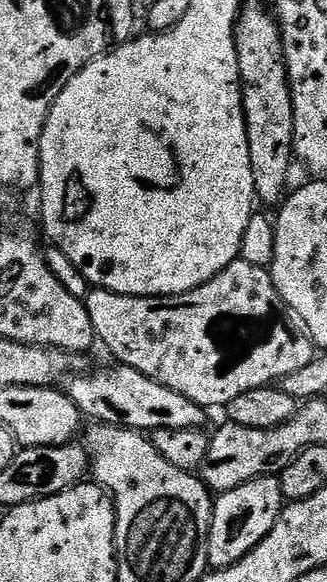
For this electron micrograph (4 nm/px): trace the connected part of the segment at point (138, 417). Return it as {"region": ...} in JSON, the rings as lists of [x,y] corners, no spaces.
{"region":[[[112,367],[116,368],[104,368],[89,376],[73,375],[67,381],[68,397],[72,399],[74,406],[78,406],[81,417],[88,419],[89,416],[92,422],[100,426],[119,426],[148,434],[158,428],[186,430],[205,427],[205,408],[198,402],[190,402],[186,394],[178,394],[178,390],[170,390],[133,368]]]}

